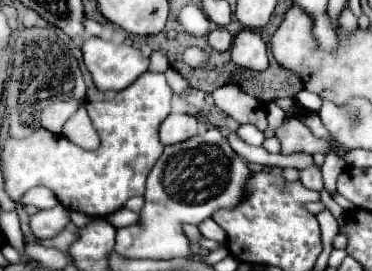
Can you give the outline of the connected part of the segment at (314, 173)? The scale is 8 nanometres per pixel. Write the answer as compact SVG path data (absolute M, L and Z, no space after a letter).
M309 166L299 170L299 180L303 182L303 186L311 188L311 190L323 190L323 178L321 178L321 170L319 166Z

